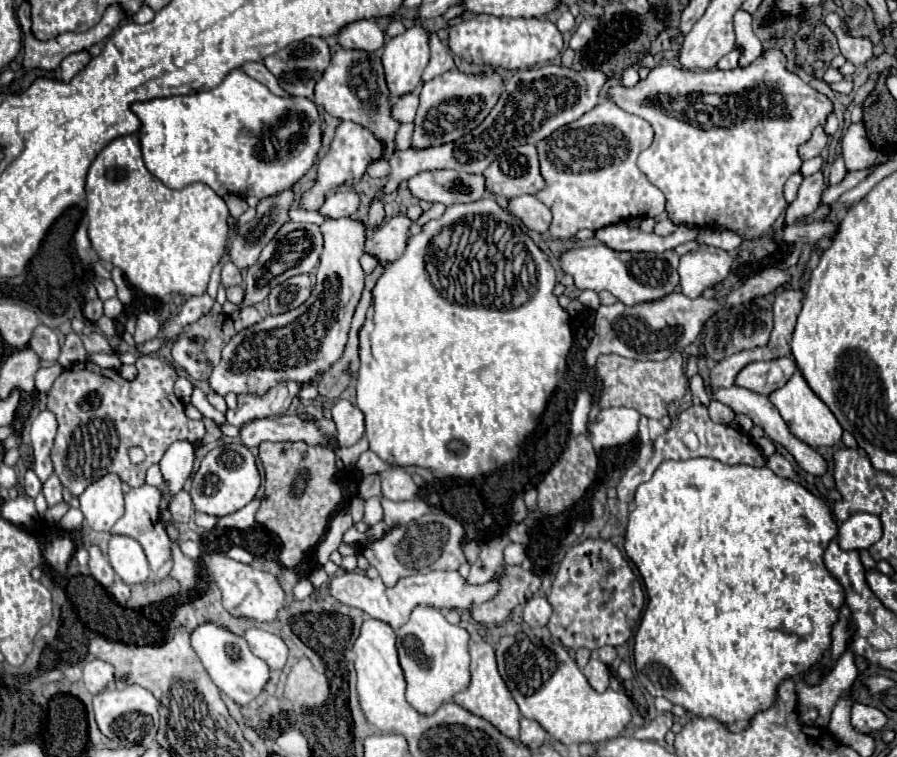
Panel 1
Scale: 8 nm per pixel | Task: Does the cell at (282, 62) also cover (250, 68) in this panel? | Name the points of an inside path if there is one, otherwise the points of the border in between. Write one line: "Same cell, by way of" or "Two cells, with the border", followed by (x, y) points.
Two cells, with the border (263, 62), (264, 66), (278, 79), (280, 86), (291, 94), (291, 97)

